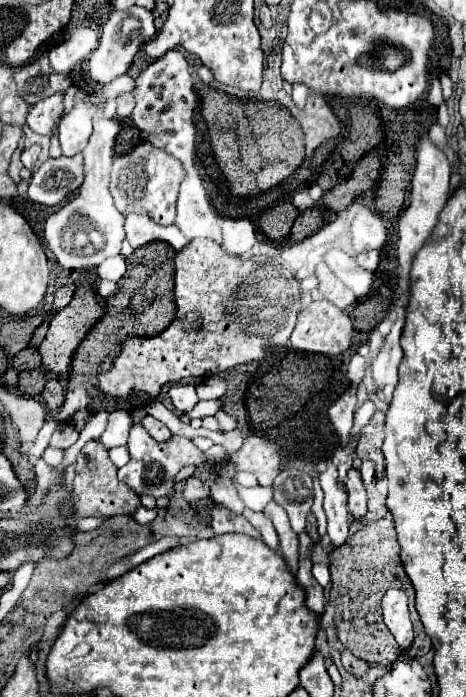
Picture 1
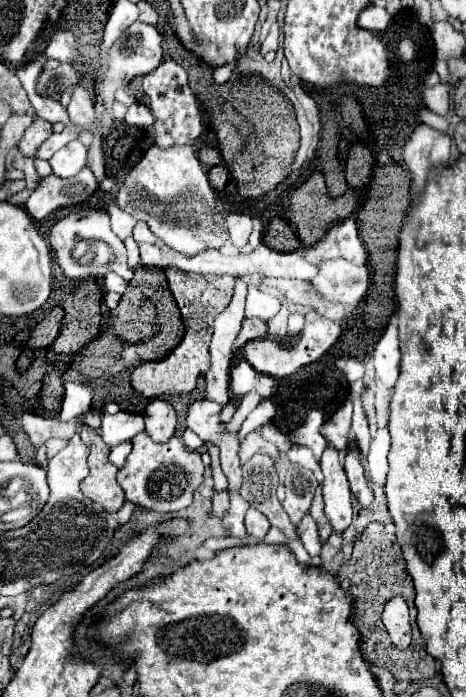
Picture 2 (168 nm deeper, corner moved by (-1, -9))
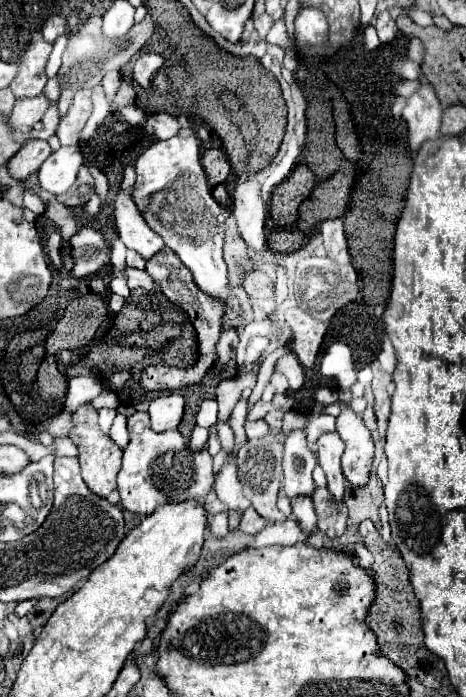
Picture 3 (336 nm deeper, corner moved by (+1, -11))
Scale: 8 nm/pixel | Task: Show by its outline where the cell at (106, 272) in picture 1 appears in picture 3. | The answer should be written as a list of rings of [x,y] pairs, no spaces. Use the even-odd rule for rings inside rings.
[[[113,276],[113,280],[111,280],[111,284],[109,284],[109,288],[111,288],[111,292],[115,292],[115,294],[119,294],[119,296],[129,296],[129,288],[127,288],[127,280],[123,278],[123,276]]]

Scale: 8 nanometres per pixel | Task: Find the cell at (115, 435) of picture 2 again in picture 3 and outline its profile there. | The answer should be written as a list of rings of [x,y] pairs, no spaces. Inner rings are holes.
[[[101,408],[99,410],[99,428],[105,432],[105,434],[109,434],[109,428],[111,428],[111,422],[113,422],[113,418],[115,418],[115,410],[109,410],[109,408]]]

